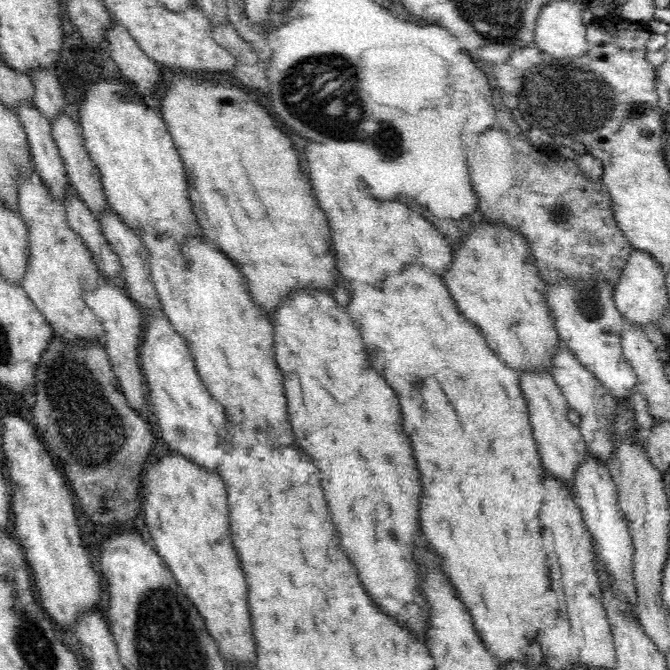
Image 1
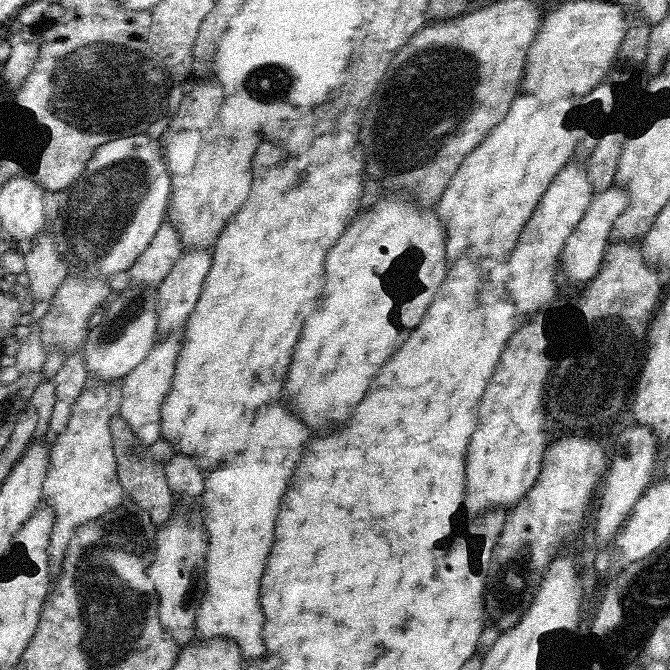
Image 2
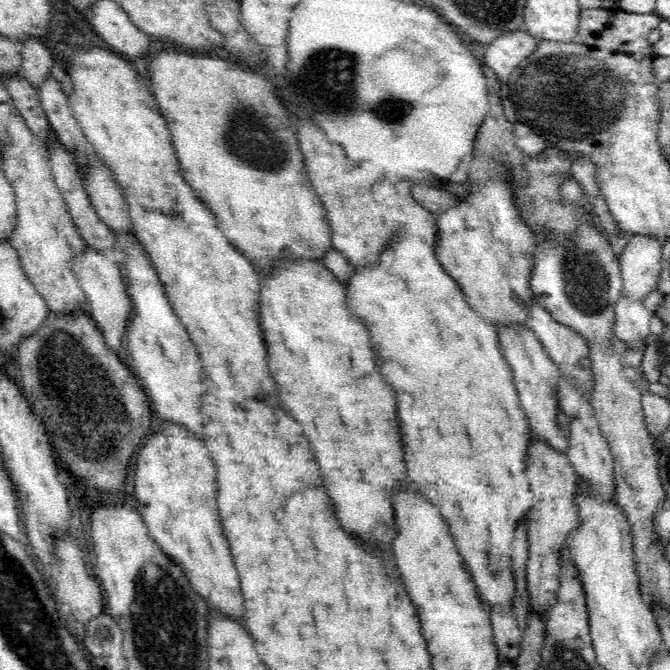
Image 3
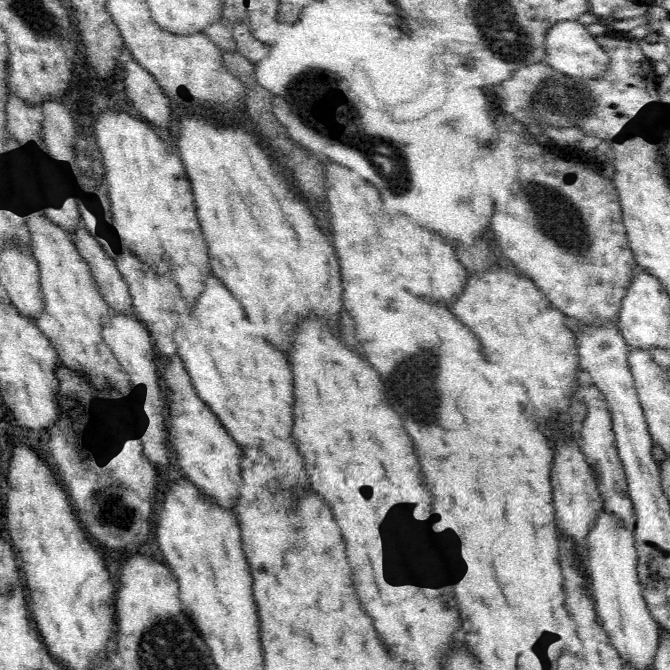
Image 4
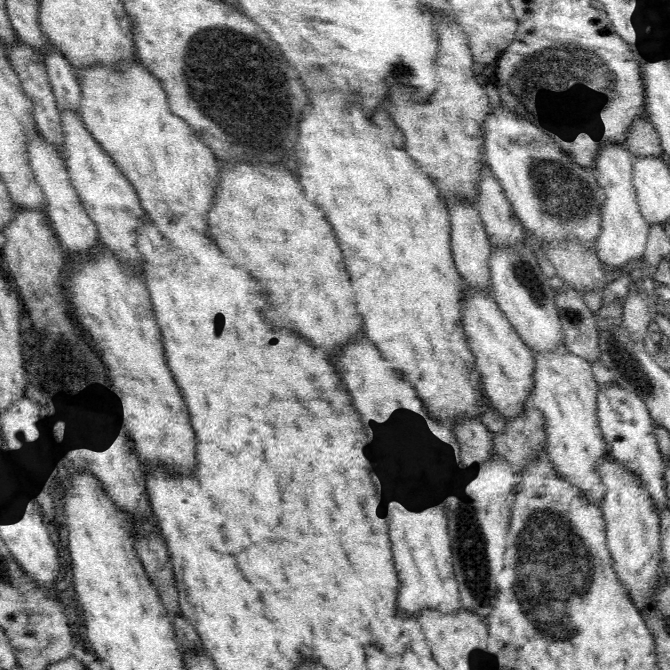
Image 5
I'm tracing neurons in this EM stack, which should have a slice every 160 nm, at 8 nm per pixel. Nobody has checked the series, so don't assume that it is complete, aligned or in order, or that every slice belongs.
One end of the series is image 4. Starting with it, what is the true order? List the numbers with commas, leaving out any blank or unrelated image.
4, 1, 3, 2, 5

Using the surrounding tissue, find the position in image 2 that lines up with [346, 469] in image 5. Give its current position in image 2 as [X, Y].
[323, 469]

